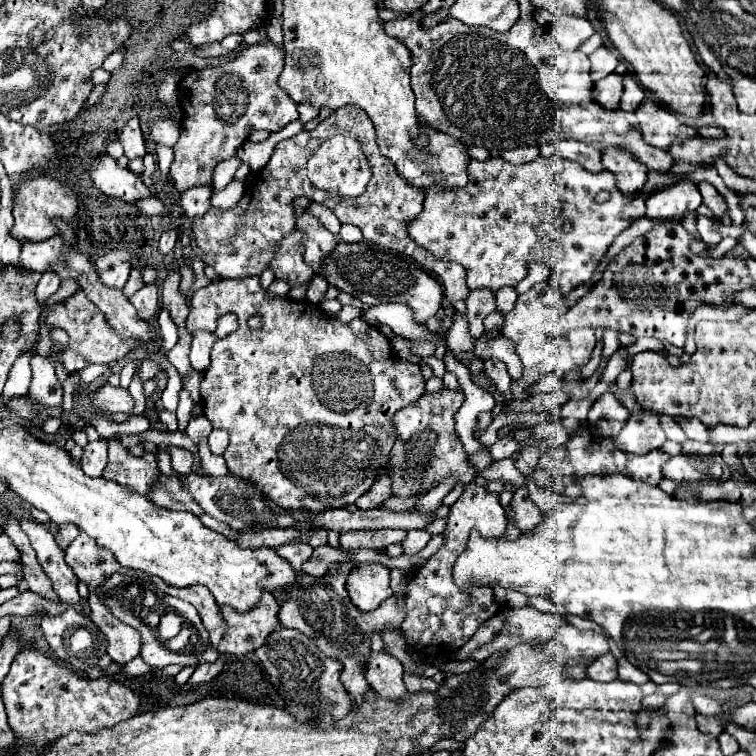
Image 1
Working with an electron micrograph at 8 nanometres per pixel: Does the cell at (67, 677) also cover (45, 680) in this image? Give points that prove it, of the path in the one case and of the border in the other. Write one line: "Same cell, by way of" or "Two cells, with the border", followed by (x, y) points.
Same cell, by way of (55, 671)

